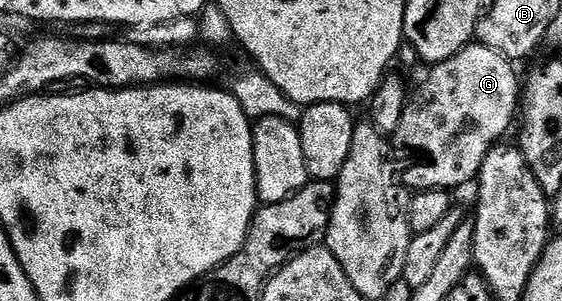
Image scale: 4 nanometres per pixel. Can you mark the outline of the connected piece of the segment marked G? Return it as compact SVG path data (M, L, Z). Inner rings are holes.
M476 41L429 70L432 72L425 77L424 84L416 92L411 92L401 121L398 122L397 131L390 139L391 150L402 168L398 178L405 188L413 192L453 189L452 187L460 187L463 183L471 184L479 176L486 153L507 136L504 134L511 127L513 130L514 120L518 115L522 83L521 80L516 80L516 71L512 67L515 67L513 60L508 59L502 52L496 52Z

